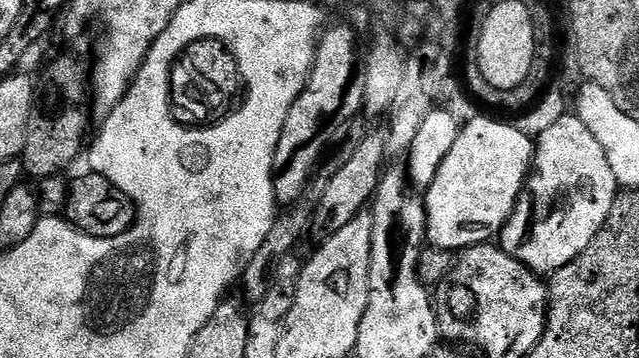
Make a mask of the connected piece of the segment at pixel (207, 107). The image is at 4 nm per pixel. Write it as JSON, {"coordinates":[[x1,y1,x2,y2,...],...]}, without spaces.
{"coordinates":[[220,38,190,43,169,72,169,94,173,118,186,125,212,125,234,110,233,98,241,83,242,68,236,54]]}

